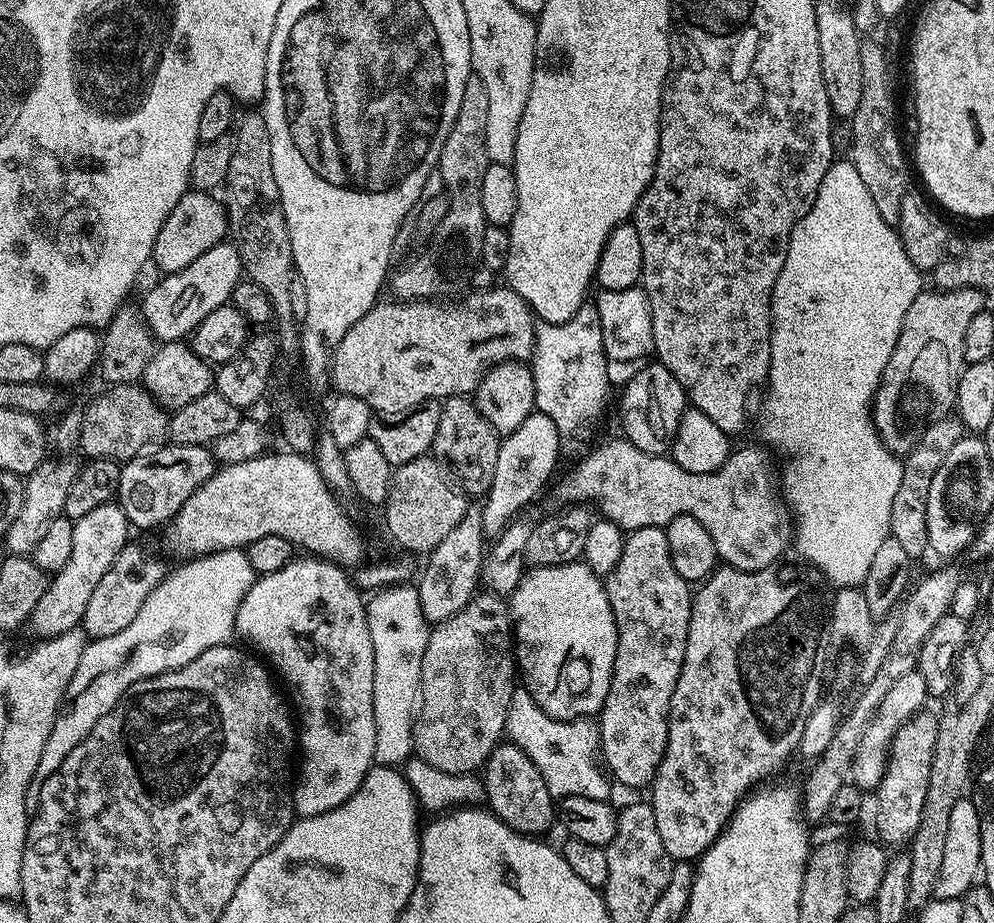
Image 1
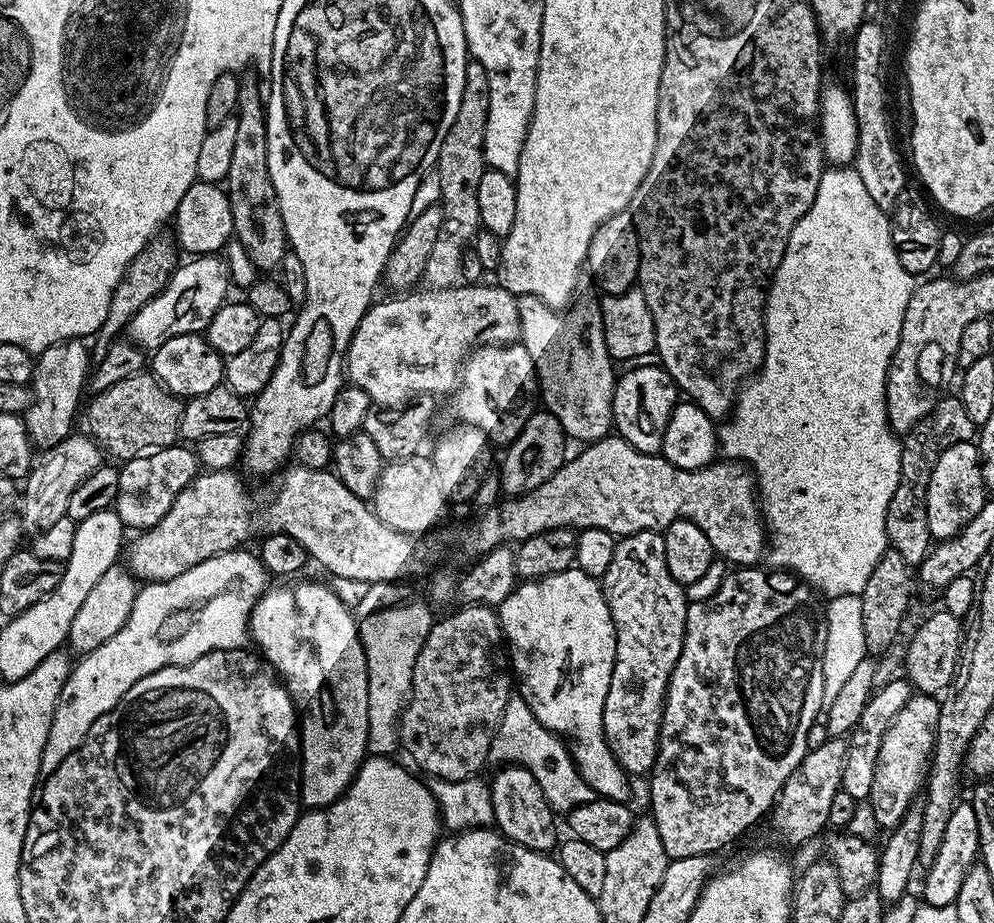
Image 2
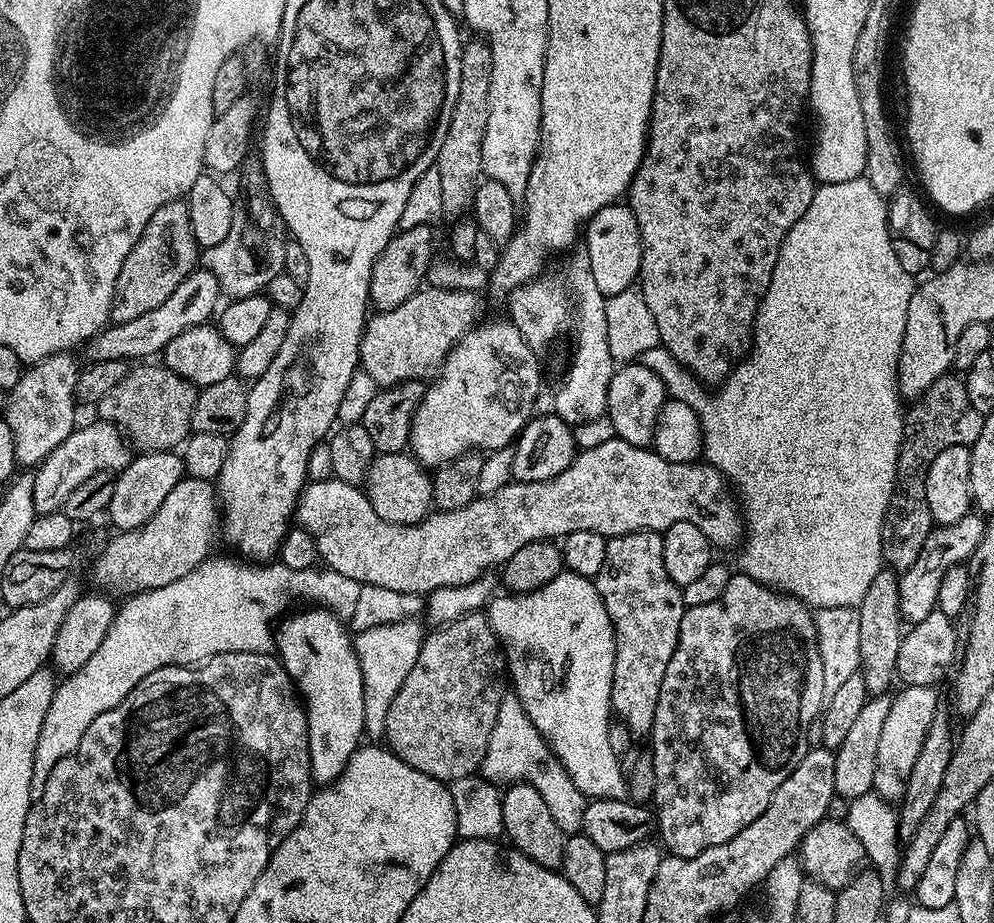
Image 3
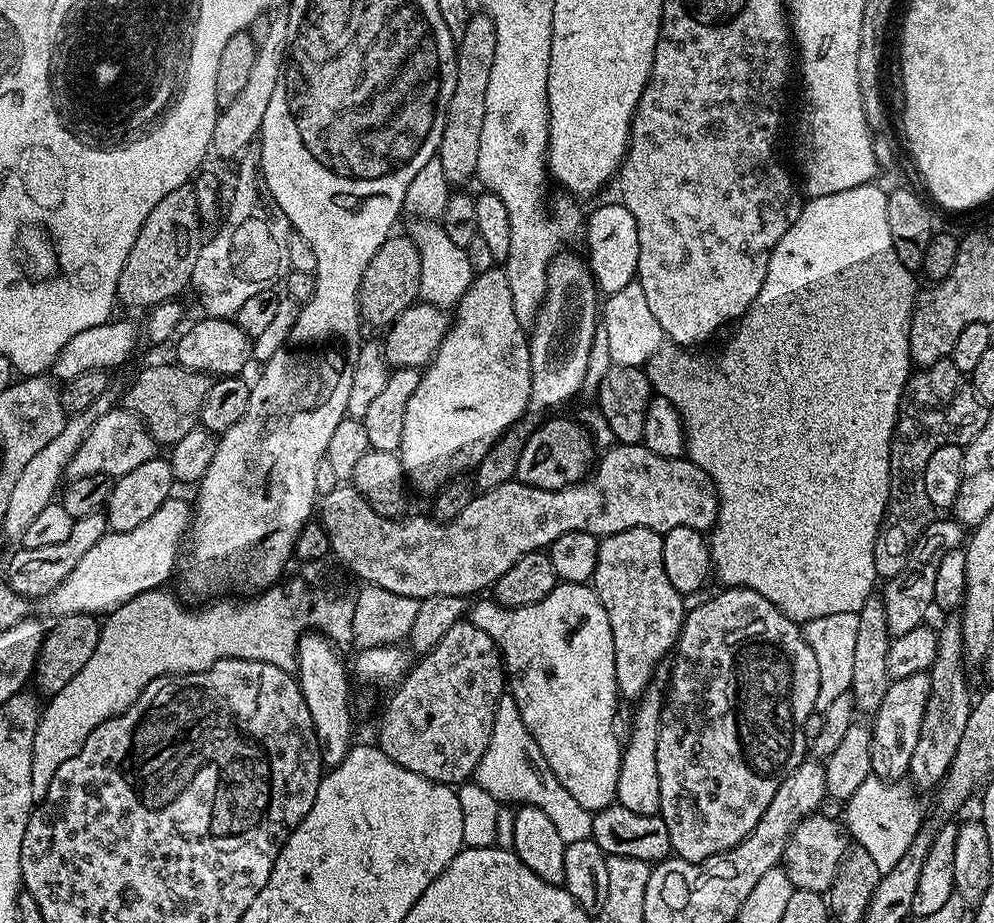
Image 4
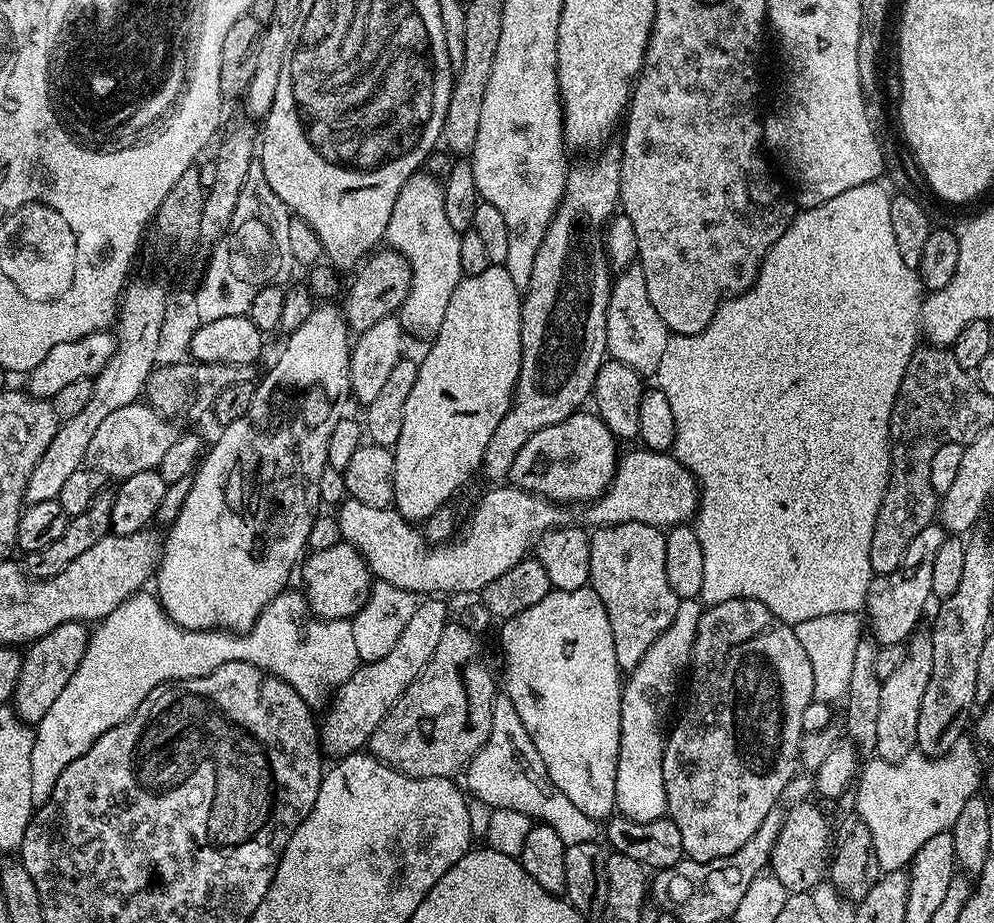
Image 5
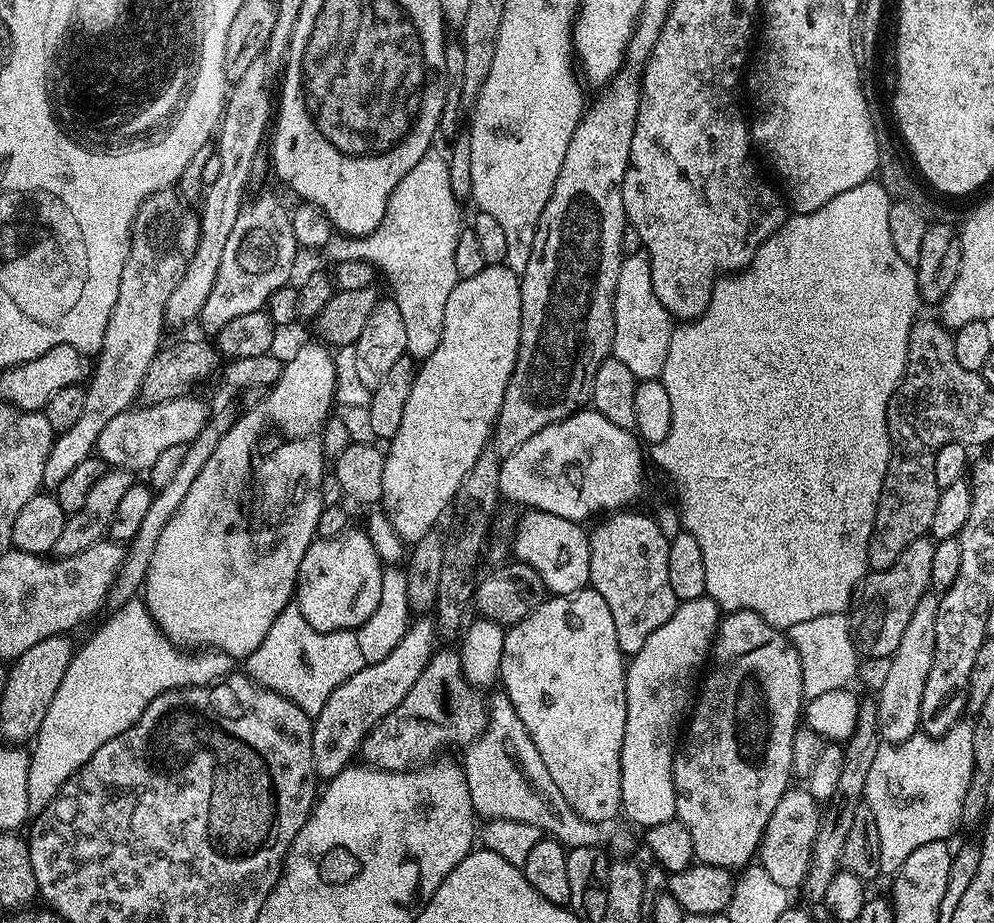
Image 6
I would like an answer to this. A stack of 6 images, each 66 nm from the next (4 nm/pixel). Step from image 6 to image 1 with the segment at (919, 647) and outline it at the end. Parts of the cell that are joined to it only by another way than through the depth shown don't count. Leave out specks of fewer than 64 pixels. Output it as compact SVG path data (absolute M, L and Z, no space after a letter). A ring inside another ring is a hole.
M921 710L909 718L892 739L884 777L874 793L876 832L881 845L907 845L922 822L926 790L930 786L930 762L934 762L934 742L938 742L938 716L935 711L928 711Z

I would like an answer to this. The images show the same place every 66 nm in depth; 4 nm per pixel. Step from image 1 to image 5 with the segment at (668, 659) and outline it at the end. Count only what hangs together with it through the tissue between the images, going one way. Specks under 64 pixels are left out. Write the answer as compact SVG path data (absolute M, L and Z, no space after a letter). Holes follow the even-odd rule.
M622 522L605 528L595 529L590 536L590 574L588 584L593 592L602 598L606 614L610 618L610 634L614 634L614 658L621 673L627 674L642 662L642 656L654 640L674 622L674 614L680 605L680 597L670 590L670 581L666 579L666 542L665 533L654 526L642 522Z

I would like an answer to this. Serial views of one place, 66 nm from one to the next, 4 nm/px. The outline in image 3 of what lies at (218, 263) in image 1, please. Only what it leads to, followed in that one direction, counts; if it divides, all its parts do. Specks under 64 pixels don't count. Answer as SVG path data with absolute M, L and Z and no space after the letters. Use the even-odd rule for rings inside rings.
M195 270L189 274L181 285L160 306L149 310L130 322L112 324L104 331L87 341L88 360L92 362L110 362L111 360L127 360L129 362L144 362L155 354L163 353L170 338L178 338L182 330L190 330L199 324L207 324L217 311L216 303L222 300L219 283L214 274L207 270Z

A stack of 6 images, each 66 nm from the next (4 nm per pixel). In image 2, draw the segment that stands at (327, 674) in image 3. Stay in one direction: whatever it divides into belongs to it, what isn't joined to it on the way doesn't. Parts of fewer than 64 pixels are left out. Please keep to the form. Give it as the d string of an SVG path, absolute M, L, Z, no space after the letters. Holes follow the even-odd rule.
M296 582L273 585L257 600L250 640L281 676L296 706L301 726L300 803L311 810L333 804L366 759L369 676L351 607L327 583Z

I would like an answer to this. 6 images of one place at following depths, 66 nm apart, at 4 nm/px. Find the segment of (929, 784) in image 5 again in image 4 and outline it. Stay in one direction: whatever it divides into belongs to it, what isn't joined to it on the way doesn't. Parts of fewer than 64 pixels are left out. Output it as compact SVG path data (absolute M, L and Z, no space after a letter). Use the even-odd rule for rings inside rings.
M873 774L866 778L866 782L862 782L862 786L858 786L858 790L854 790L845 803L842 823L849 837L864 848L866 854L870 854L882 874L893 870L901 861L902 854L906 853L910 842L923 826L926 812L920 809L915 794L911 783L881 780Z

